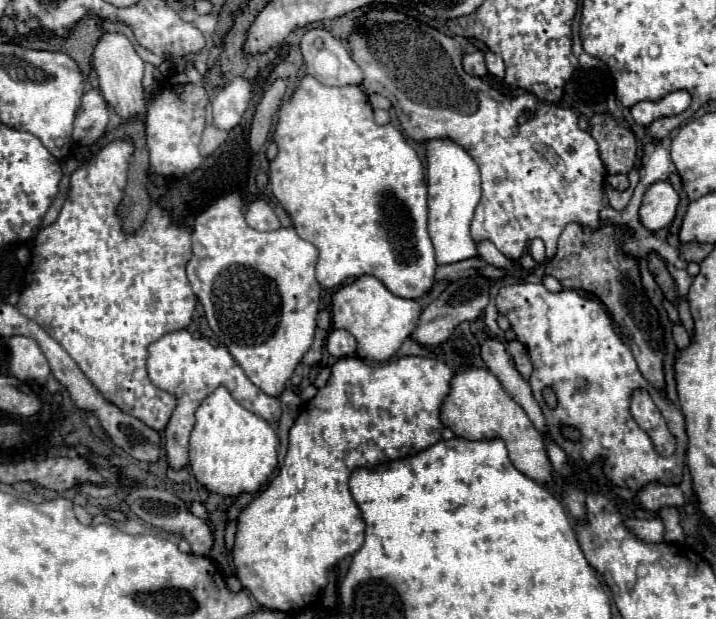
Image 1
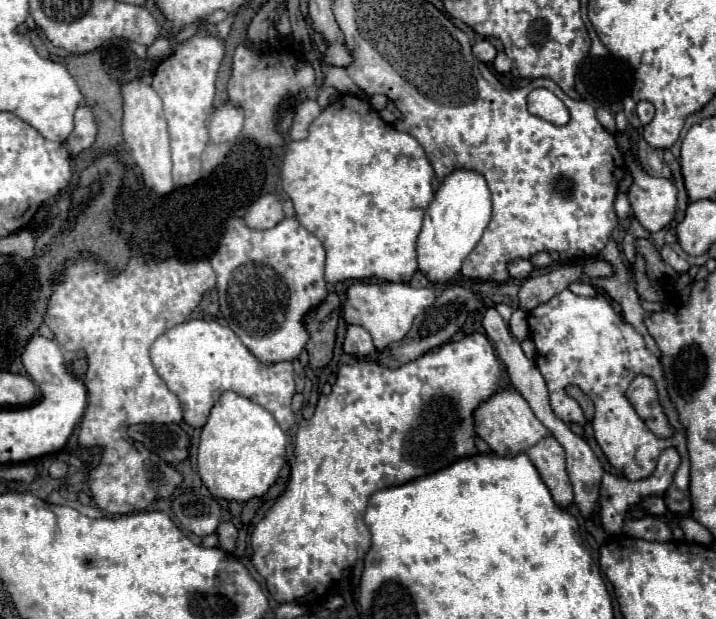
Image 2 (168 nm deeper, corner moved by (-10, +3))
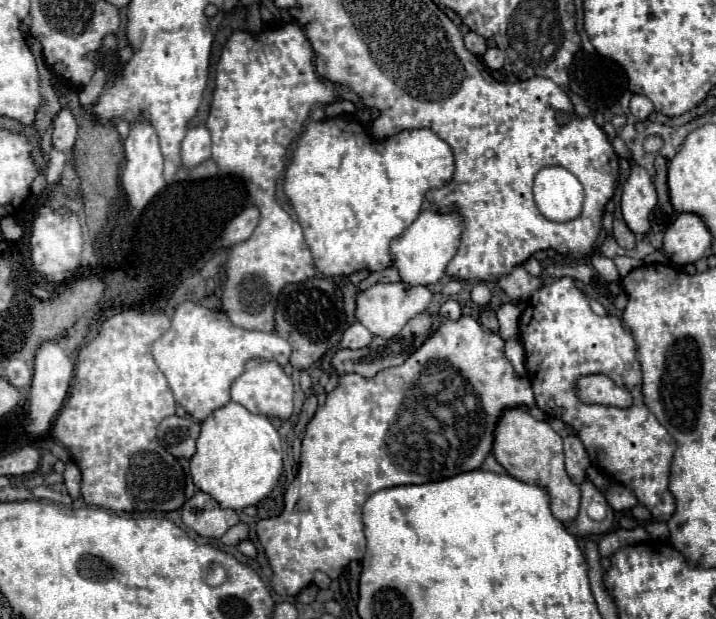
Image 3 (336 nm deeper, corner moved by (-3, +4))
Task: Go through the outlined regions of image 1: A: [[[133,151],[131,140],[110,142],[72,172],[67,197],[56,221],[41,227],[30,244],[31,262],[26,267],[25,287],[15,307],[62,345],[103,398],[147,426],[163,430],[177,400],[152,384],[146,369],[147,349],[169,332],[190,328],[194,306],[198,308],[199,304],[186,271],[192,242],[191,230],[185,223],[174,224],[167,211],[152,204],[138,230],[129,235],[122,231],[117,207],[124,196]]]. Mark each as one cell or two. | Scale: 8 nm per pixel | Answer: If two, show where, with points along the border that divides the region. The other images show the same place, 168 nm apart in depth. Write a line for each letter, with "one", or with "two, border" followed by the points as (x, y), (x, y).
A: one

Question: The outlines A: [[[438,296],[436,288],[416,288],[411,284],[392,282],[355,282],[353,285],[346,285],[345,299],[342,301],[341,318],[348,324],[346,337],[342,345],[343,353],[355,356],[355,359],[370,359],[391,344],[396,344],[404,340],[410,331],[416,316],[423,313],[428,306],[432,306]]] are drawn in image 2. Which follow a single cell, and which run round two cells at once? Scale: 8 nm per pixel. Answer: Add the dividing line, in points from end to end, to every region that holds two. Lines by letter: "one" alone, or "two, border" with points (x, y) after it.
A: two, border (348, 324), (358, 324), (369, 334), (377, 354)

